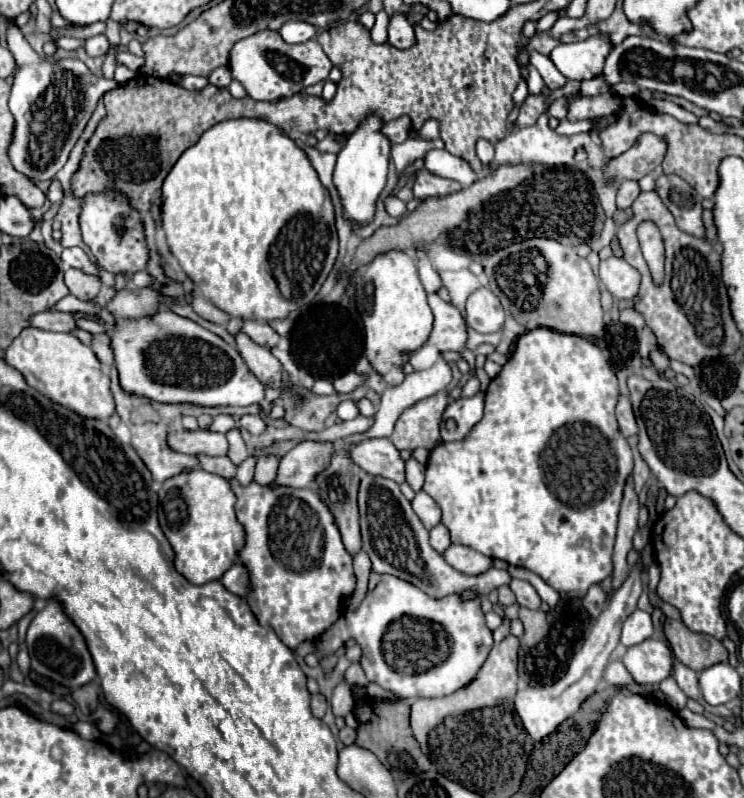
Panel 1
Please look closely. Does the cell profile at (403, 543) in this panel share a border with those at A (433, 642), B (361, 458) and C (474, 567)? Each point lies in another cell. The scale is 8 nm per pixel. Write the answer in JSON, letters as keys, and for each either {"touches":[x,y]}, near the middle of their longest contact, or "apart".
{"A":{"touches":[424,591]},"B":{"touches":[382,477]},"C":{"touches":[461,571]}}

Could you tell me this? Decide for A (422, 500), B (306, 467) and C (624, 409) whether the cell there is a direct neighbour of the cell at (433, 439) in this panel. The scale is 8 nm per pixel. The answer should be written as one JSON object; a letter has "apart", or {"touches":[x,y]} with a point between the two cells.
{"A":"apart","B":"apart","C":"apart"}

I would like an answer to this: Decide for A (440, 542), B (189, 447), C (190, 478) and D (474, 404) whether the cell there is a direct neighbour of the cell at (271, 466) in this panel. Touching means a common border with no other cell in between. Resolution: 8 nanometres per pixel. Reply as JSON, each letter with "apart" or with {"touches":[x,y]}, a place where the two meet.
{"A":"apart","B":"apart","C":"apart","D":"apart"}

